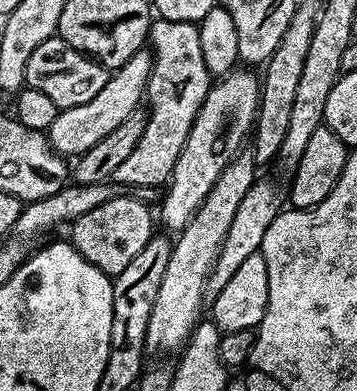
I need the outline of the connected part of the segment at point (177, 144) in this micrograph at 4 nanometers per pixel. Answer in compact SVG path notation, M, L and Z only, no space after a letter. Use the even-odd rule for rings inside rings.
M154 19L149 29L148 43L151 45L153 54L153 69L147 89L149 121L143 130L143 138L139 138L139 146L135 146L135 150L131 150L129 157L120 164L119 170L115 170L113 175L116 183L126 184L132 188L135 186L157 188L168 181L169 175L175 170L179 150L183 150L183 142L187 142L187 134L191 134L195 114L199 114L199 106L203 106L205 95L208 94L211 87L211 73L207 70L207 62L203 62L203 49L199 47L197 24Z

